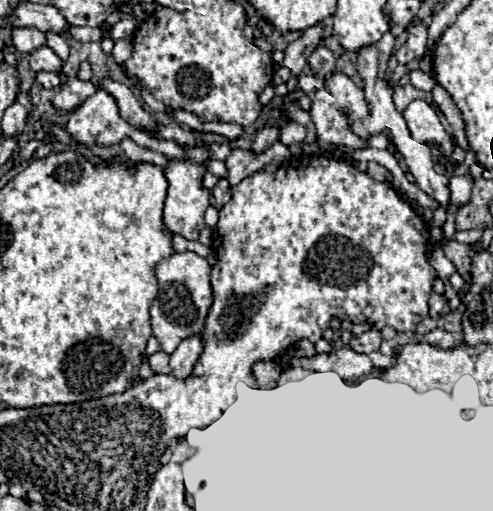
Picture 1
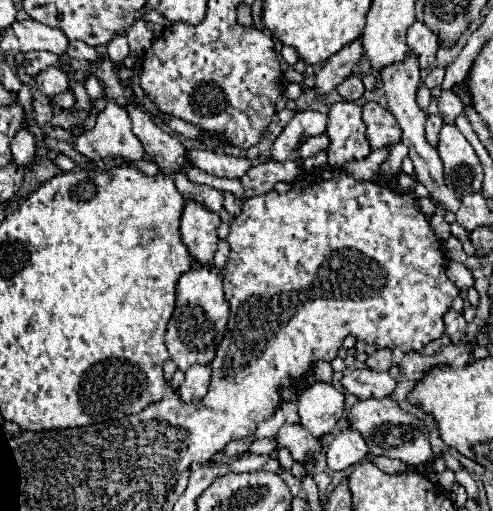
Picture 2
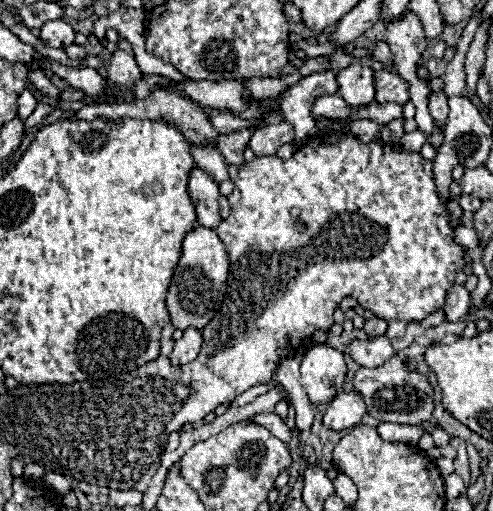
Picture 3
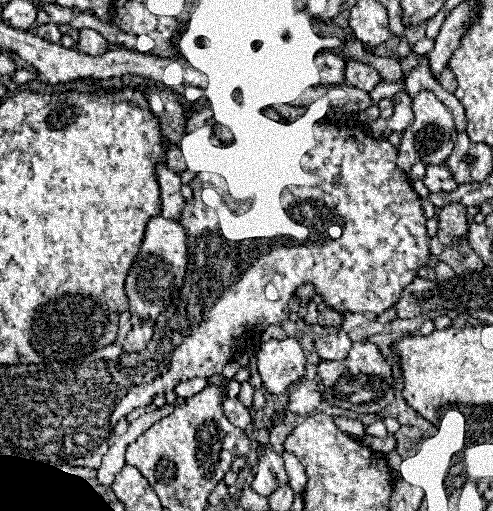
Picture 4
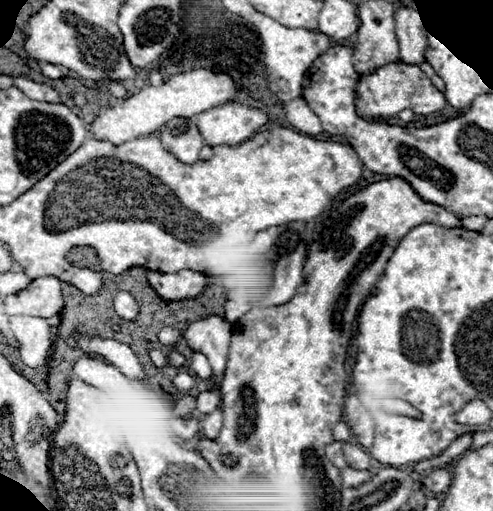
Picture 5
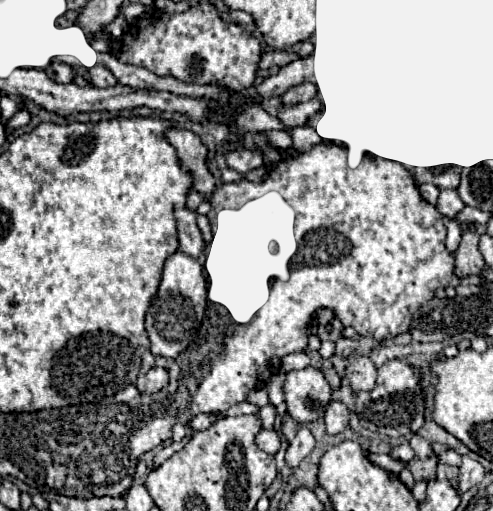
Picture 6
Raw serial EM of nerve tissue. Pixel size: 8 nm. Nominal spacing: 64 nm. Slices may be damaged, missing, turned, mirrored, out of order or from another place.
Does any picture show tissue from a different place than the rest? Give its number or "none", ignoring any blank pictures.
5

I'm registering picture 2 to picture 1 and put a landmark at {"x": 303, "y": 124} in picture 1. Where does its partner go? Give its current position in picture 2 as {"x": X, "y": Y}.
{"x": 315, "y": 141}

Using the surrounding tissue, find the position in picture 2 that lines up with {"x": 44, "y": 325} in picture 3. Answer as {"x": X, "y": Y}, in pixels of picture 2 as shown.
{"x": 46, "y": 372}

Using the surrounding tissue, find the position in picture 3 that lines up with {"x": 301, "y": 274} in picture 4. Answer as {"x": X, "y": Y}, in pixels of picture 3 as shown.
{"x": 343, "y": 285}

